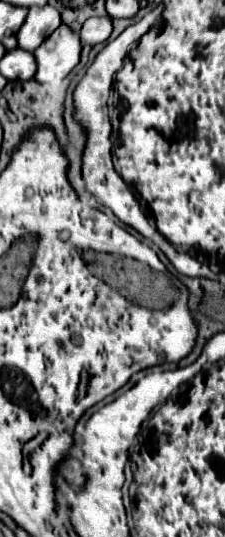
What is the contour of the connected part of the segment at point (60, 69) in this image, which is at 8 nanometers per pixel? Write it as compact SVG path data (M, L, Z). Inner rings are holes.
M61 23L35 51L37 61L37 73L35 79L39 83L51 83L51 81L63 81L73 67L79 63L81 55L81 39L79 35Z

